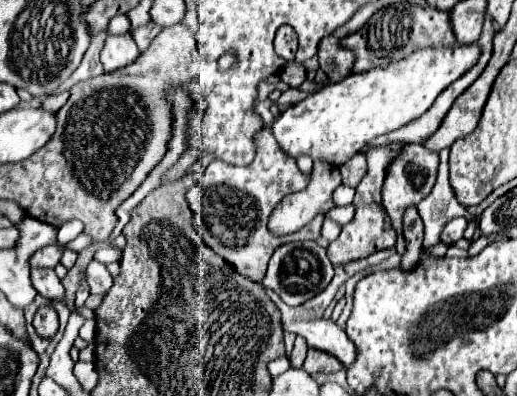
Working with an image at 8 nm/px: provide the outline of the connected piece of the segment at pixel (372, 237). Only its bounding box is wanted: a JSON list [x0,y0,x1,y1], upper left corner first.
[328,143,400,265]

